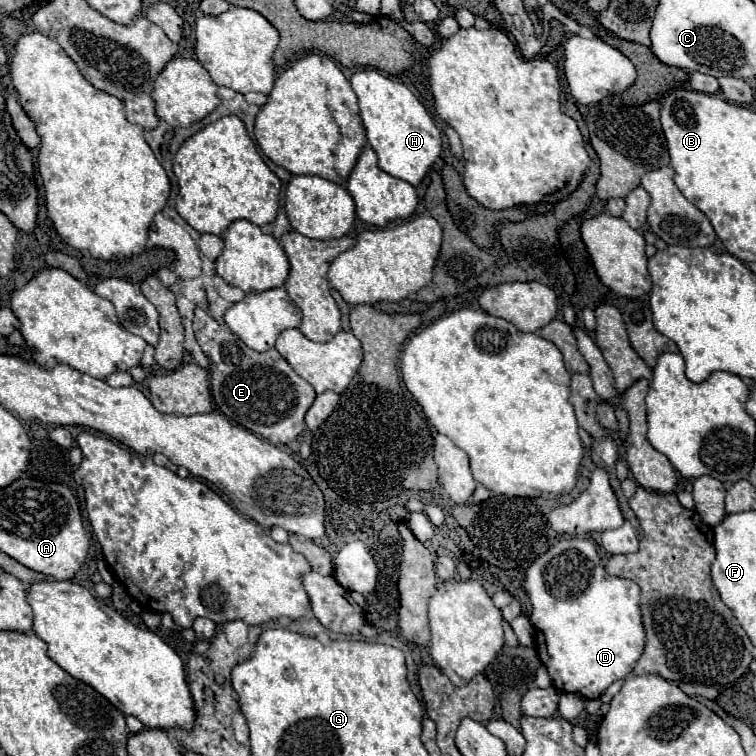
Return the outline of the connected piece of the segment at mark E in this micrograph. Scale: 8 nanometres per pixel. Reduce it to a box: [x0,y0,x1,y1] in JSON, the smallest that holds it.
[193,309,315,445]

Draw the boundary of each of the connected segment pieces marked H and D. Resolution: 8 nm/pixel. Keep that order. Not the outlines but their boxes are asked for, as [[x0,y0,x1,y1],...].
[[349,69,441,185],[523,537,645,699]]

